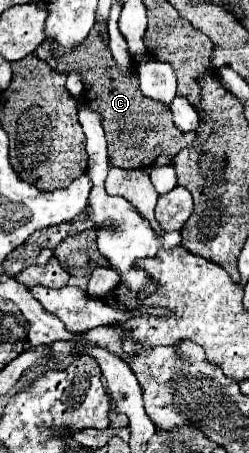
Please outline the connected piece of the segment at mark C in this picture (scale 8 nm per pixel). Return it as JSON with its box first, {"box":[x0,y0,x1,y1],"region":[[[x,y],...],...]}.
{"box":[47,22,195,168],"region":[[[97,22],[93,26],[93,30],[89,32],[89,36],[81,42],[81,46],[73,48],[73,52],[69,52],[69,56],[61,56],[61,58],[51,58],[47,60],[53,70],[57,72],[81,72],[83,76],[83,82],[85,82],[85,100],[79,102],[81,104],[87,104],[89,108],[93,108],[95,112],[99,112],[103,116],[103,128],[105,128],[105,136],[107,136],[107,142],[109,142],[109,158],[113,160],[115,166],[119,168],[147,168],[149,164],[155,162],[155,158],[165,152],[169,156],[175,156],[177,152],[181,152],[183,148],[191,146],[193,140],[195,140],[195,132],[181,132],[175,124],[173,124],[173,118],[171,118],[171,108],[169,104],[159,104],[157,100],[149,100],[141,90],[139,90],[139,84],[137,84],[137,62],[131,60],[131,66],[129,70],[119,70],[117,68],[117,62],[113,60],[113,54],[109,50],[109,38],[107,38],[107,22]]]}

